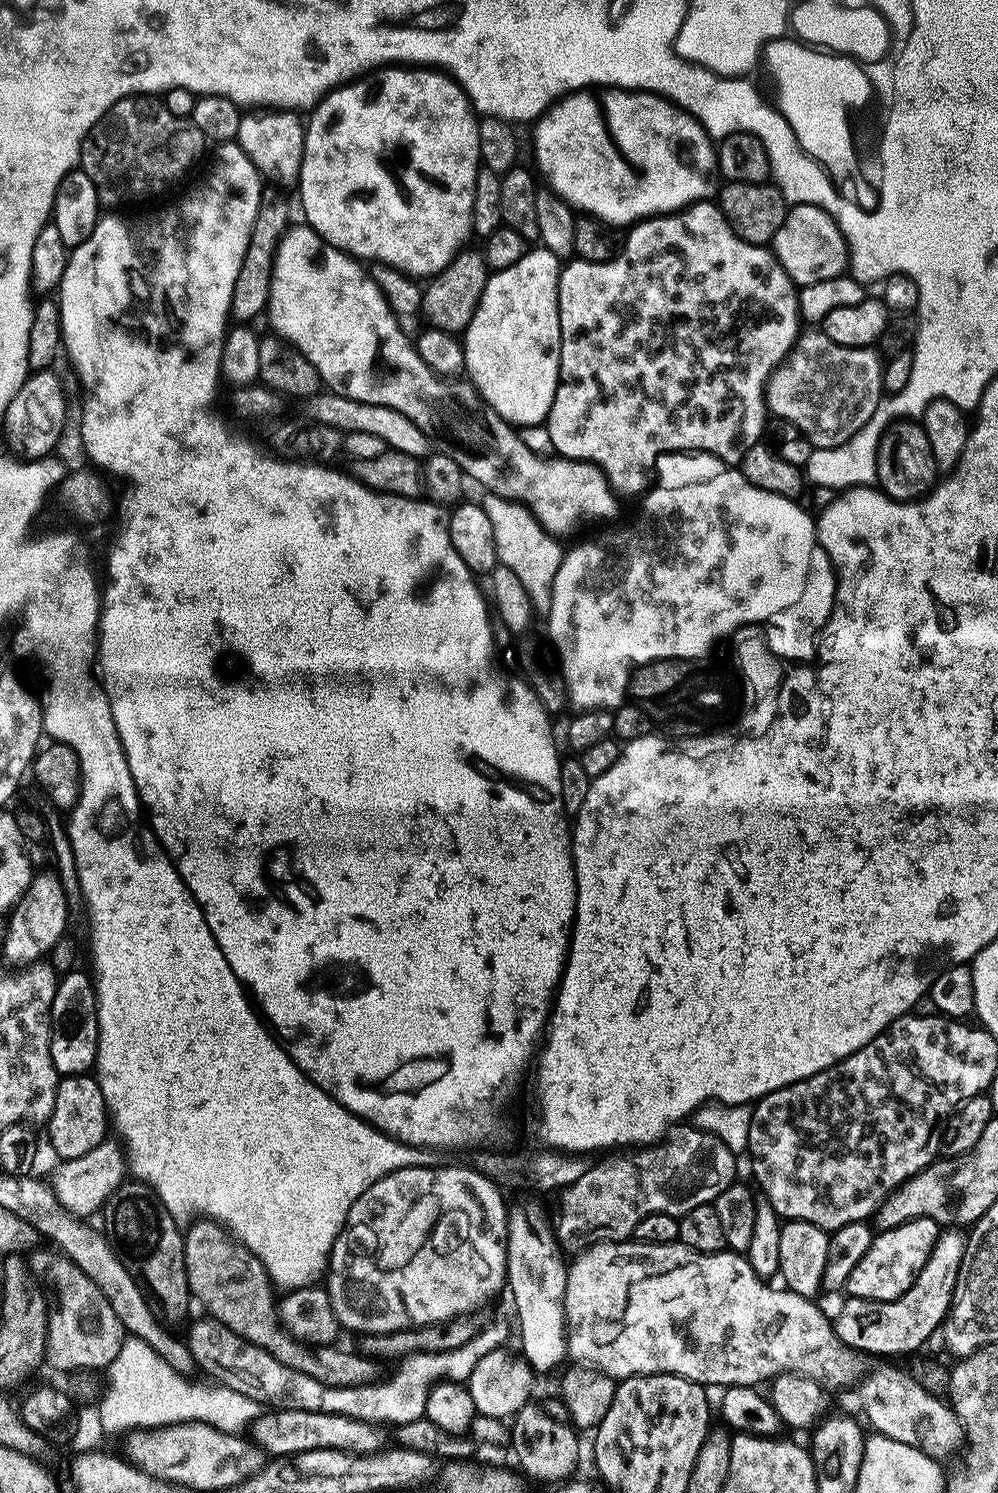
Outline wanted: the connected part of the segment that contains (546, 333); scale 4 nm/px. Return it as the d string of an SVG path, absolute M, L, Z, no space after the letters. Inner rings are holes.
M542 246L524 253L514 266L493 271L488 277L476 313L462 333L464 345L464 372L472 379L480 396L512 424L540 424L547 421L554 402L556 387L560 384L560 285L561 257Z

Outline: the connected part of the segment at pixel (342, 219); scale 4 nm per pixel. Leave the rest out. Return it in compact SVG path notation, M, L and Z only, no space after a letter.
M385 66L379 70L373 71L367 78L357 78L350 84L333 88L315 108L311 109L310 115L307 117L306 127L304 129L304 157L302 158L302 170L300 171L300 183L298 191L300 191L300 208L304 211L303 219L309 228L313 228L316 233L322 237L324 243L340 249L342 252L348 253L353 258L359 258L364 262L375 262L378 264L388 264L391 268L398 269L399 272L406 272L413 278L431 278L436 273L441 272L447 264L465 247L464 244L468 240L468 236L473 235L472 231L472 211L474 210L474 182L478 178L480 169L480 143L478 142L478 116L472 107L472 103L468 101L468 96L464 93L464 89L452 79L451 76L440 70L417 70L412 66Z

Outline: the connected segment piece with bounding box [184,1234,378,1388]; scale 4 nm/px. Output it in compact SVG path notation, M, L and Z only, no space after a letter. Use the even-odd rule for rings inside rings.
M201 1235L200 1243L185 1243L184 1261L186 1262L186 1274L188 1275L188 1290L193 1297L196 1296L204 1303L204 1312L209 1317L224 1323L234 1334L243 1340L248 1340L256 1347L268 1351L270 1355L290 1370L301 1371L324 1384L325 1388L363 1388L365 1384L373 1383L377 1379L377 1361L369 1360L368 1357L360 1355L359 1351L343 1352L340 1346L309 1346L295 1340L288 1333L287 1328L280 1323L277 1305L272 1304L272 1296L268 1293L270 1281L268 1272L262 1266L262 1262L253 1252L248 1251L242 1244L238 1243L231 1235L207 1236Z

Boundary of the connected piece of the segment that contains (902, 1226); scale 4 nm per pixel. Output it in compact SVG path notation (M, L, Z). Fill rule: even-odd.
M919 1216L917 1220L905 1220L893 1223L893 1228L888 1228L885 1232L877 1231L872 1237L868 1249L862 1254L858 1266L850 1270L850 1281L868 1280L866 1295L869 1300L881 1300L884 1296L893 1296L896 1300L896 1292L902 1295L900 1288L910 1290L911 1282L916 1281L916 1275L926 1266L931 1252L934 1250L936 1240L942 1231L941 1225L935 1224L928 1216Z

